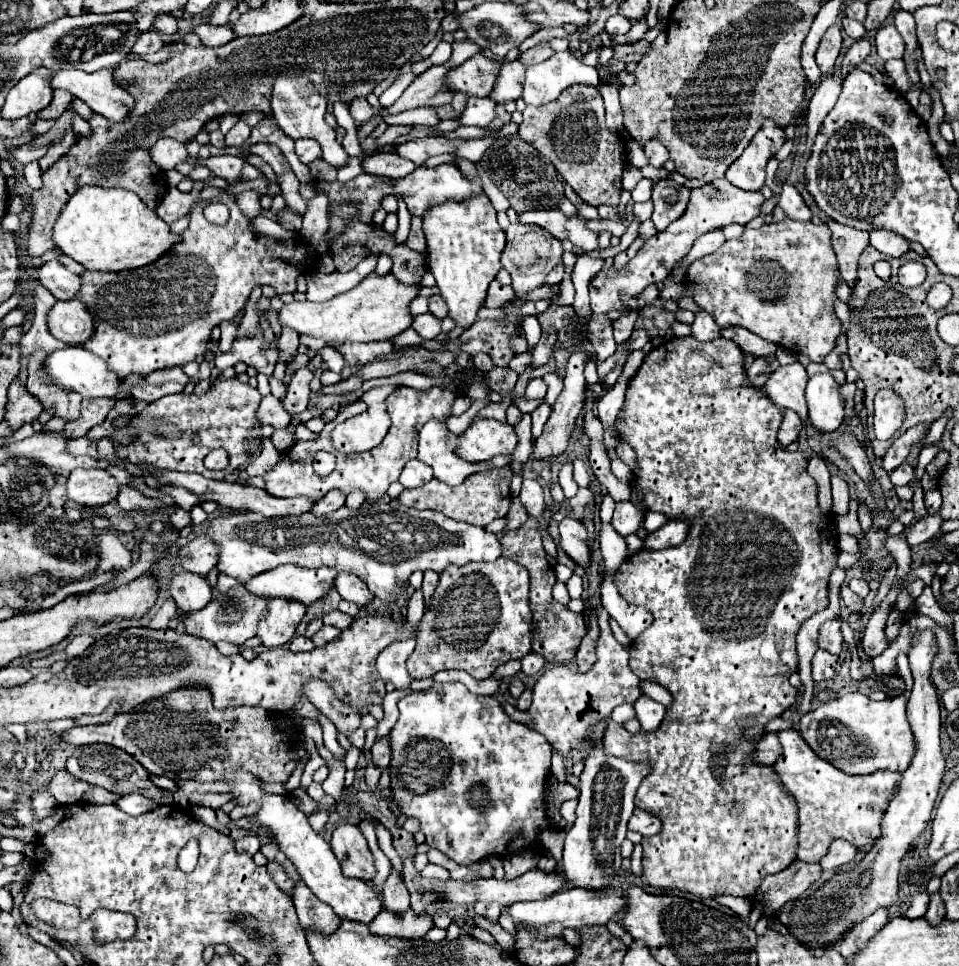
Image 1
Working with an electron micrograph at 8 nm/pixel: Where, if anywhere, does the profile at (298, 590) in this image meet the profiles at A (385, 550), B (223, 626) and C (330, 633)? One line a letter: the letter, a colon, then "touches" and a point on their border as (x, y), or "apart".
A: touches (295, 565)
B: touches (251, 594)
C: apart

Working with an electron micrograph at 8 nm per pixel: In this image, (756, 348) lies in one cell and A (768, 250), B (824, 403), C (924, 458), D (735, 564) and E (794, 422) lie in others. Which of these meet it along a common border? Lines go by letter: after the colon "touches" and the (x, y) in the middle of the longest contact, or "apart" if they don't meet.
A: touches (753, 333)
B: apart
C: apart
D: touches (733, 341)
E: apart

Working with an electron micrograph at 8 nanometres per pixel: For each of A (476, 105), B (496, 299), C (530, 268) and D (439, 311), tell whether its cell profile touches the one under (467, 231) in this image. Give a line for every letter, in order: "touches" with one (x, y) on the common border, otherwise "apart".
A: apart
B: touches (486, 292)
C: touches (503, 248)
D: touches (445, 304)

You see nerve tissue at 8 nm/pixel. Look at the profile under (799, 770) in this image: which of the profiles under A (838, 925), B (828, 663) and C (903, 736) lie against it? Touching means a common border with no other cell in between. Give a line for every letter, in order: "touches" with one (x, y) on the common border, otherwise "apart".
A: touches (884, 812)
B: apart
C: touches (834, 765)

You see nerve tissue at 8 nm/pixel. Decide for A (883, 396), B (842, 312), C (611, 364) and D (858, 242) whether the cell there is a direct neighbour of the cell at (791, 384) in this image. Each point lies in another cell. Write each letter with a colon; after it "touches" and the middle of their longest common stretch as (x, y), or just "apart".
A: apart
B: apart
C: apart
D: apart

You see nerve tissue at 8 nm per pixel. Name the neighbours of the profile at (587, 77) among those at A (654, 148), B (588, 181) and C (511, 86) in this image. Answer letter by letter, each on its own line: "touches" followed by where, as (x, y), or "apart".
A: apart
B: touches (562, 91)
C: touches (523, 82)

